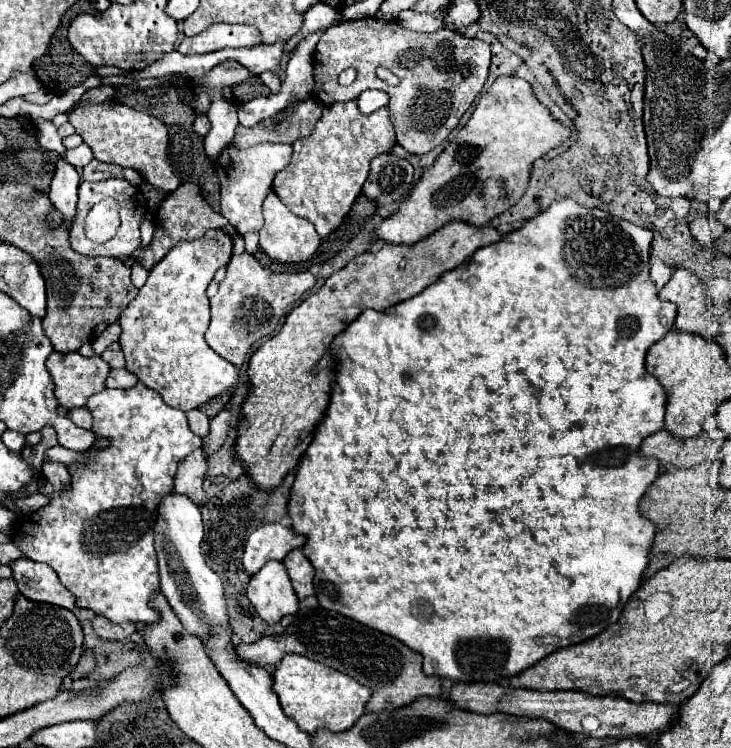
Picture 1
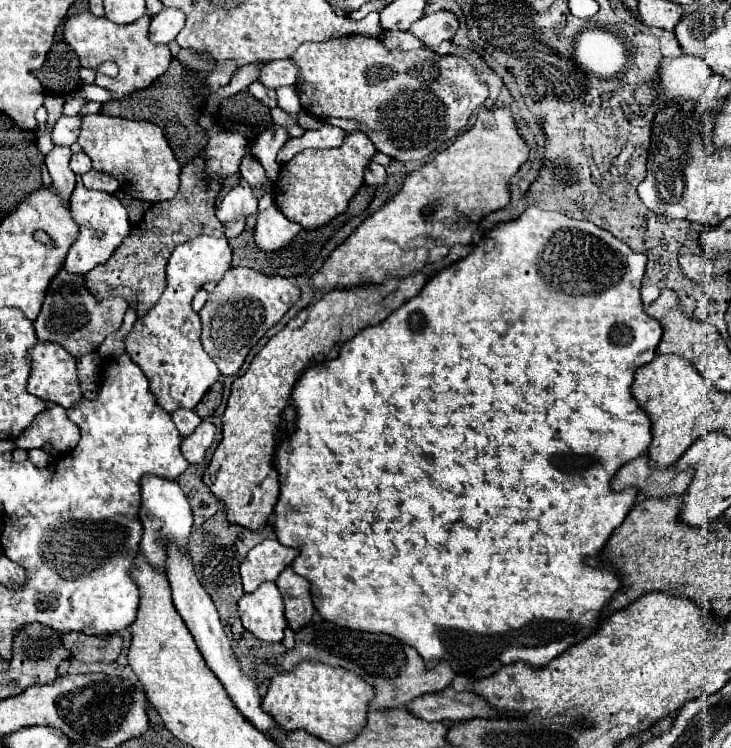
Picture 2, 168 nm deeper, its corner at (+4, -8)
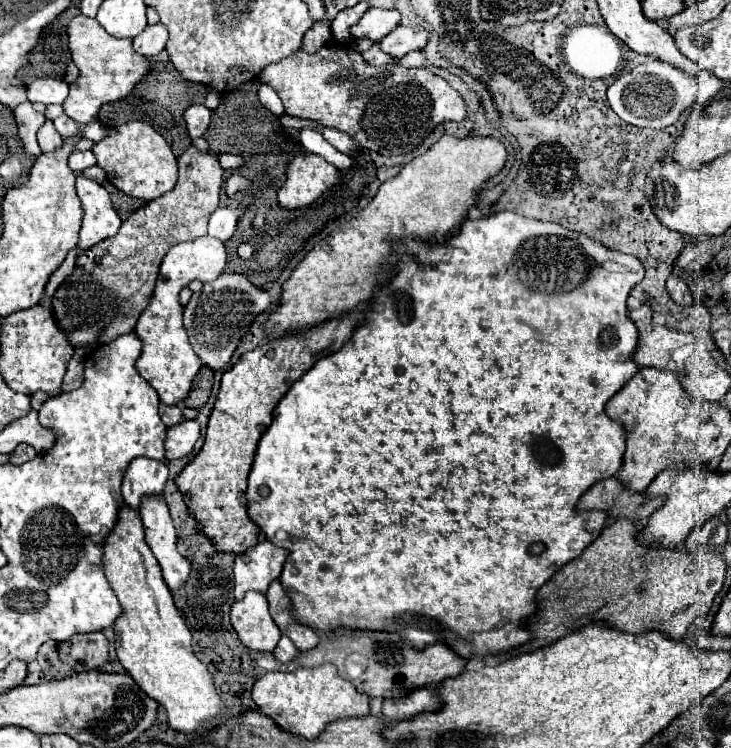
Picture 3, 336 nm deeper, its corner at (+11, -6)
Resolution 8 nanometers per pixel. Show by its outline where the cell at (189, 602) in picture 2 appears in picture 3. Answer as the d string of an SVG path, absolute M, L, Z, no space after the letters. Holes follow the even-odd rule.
M164 496L144 498L140 502L140 516L146 530L146 542L160 562L164 580L172 592L180 590L190 572L190 562L176 550L176 530Z

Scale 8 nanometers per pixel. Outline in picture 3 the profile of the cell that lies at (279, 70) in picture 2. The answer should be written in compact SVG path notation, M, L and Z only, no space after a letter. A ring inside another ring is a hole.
M260 86L260 90L258 90L258 98L260 98L260 102L272 112L272 114L276 114L276 116L282 116L284 114L284 108L282 108L282 102L280 102L280 98L278 98L278 94L270 88L270 86Z

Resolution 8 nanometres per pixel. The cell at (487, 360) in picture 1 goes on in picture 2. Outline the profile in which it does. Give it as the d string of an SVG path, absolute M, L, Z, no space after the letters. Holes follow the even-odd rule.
M531 206L517 220L511 220L511 222L505 222L505 224L499 224L499 226L491 228L487 232L487 236L473 248L473 252L469 256L465 256L463 260L451 264L449 268L445 268L437 276L433 276L425 284L423 292L419 292L415 298L405 302L387 320L383 320L377 326L367 326L361 332L357 332L351 340L347 340L343 344L337 358L333 358L325 364L319 364L319 366L311 366L299 378L299 382L293 390L293 396L291 396L291 404L297 410L297 428L285 442L281 442L281 446L277 450L277 456L275 456L275 466L277 466L277 472L279 472L279 480L281 480L281 494L279 494L279 500L277 500L277 506L275 506L275 514L277 514L275 516L275 532L277 532L277 520L279 520L279 542L285 544L285 546L299 548L299 556L293 560L291 566L299 576L309 578L313 604L315 604L317 612L327 622L333 622L337 626L347 626L351 630L393 636L401 642L413 646L419 652L419 656L425 660L427 668L435 668L439 660L447 660L455 674L467 676L471 680L487 678L487 676L495 674L499 670L499 666L507 666L507 664L515 664L515 662L527 662L533 668L541 668L541 666L549 664L553 658L557 658L561 652L565 652L569 646L589 638L599 628L599 622L601 622L601 616L603 616L601 612L607 608L613 594L621 588L621 578L615 576L613 572L609 572L603 566L589 566L587 558L599 558L601 556L603 546L607 544L607 540L611 538L615 528L619 528L623 524L623 520L627 518L627 512L635 504L637 490L625 488L621 492L615 492L615 490L611 490L611 478L615 476L615 472L623 464L627 464L635 456L645 454L645 450L651 444L651 418L639 406L635 396L631 394L635 370L655 358L655 350L657 350L657 346L661 342L661 336L663 336L661 324L645 312L643 300L641 300L641 294L639 294L641 278L645 274L645 262L647 262L645 254L631 250L627 242L615 238L611 232L595 226L593 222L573 220L567 214L541 210L537 206Z

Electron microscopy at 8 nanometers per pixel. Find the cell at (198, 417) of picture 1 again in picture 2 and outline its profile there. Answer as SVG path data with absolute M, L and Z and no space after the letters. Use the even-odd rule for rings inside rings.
M175 410L171 416L181 436L191 436L195 428L201 424L201 418L193 410Z

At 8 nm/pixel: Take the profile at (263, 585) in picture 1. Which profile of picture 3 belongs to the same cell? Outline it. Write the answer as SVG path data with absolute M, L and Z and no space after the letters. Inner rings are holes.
M248 592L244 600L234 602L230 620L240 642L256 652L272 652L282 636L268 612L266 596L260 592Z

